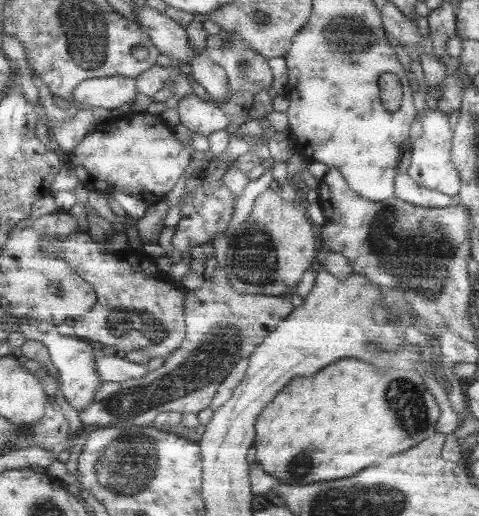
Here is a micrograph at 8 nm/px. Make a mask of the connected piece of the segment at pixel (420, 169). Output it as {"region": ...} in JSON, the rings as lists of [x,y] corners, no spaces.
{"region":[[[426,107],[416,114],[416,119],[420,119],[420,127],[423,127],[421,137],[405,141],[402,149],[411,151],[411,163],[408,167],[408,175],[425,191],[438,191],[444,195],[456,197],[459,192],[461,181],[458,170],[454,169],[451,162],[451,139],[453,136],[450,130],[448,115],[440,111],[440,107]]]}

